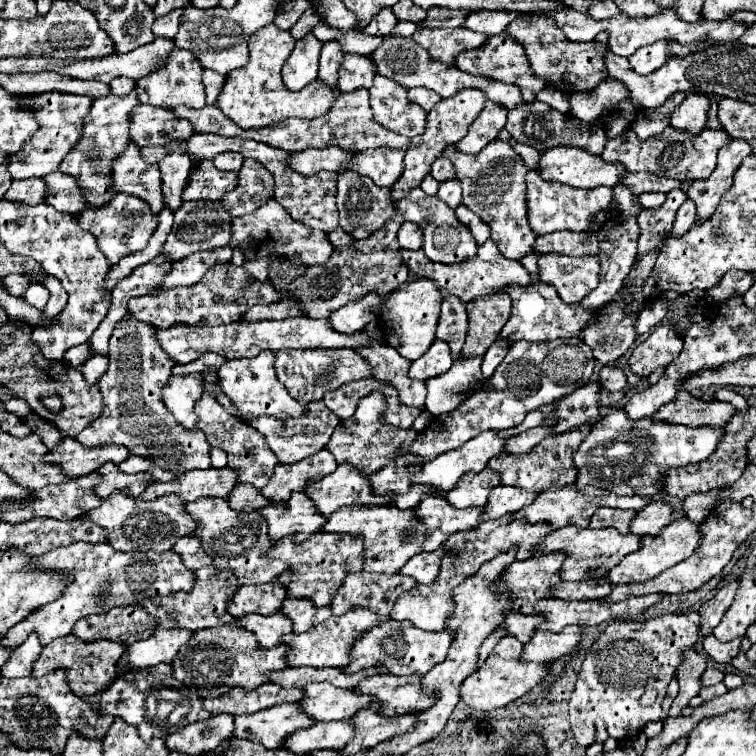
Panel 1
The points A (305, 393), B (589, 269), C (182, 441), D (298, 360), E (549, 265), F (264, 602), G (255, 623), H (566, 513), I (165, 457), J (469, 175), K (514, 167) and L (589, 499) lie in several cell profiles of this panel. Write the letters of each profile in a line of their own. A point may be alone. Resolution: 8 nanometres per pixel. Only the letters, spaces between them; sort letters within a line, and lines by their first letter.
A D
B E
C I
F
G
H L
J K

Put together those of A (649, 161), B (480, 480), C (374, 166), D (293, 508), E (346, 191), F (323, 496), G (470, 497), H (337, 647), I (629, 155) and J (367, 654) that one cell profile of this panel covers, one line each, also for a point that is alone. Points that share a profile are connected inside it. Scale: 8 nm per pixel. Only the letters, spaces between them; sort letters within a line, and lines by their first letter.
A I
B G
C
D
E
F
H
J

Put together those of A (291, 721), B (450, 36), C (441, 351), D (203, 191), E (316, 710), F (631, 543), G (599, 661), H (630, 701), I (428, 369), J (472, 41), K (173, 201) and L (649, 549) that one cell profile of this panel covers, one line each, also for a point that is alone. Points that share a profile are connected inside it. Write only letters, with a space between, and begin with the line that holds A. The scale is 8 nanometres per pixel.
A
B J
C I
D
E
F
G H
K
L

